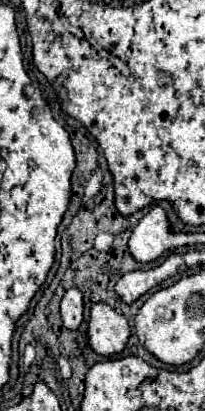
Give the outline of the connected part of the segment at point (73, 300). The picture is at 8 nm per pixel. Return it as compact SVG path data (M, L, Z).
M69 289L61 299L61 319L67 329L77 329L83 321L83 295L79 289Z

